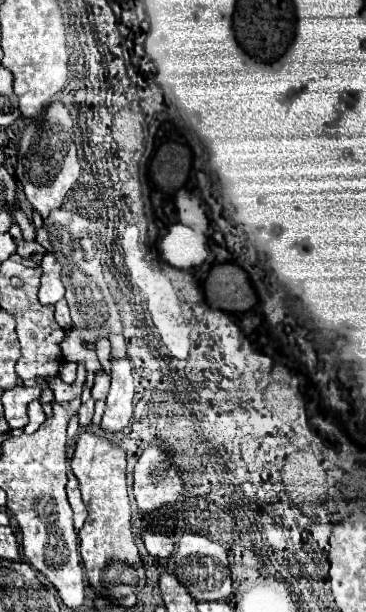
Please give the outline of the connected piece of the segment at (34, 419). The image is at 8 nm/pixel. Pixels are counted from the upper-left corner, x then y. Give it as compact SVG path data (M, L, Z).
M31 402L29 404L29 424L25 426L25 434L33 434L43 422L45 422L45 414L41 408L41 402Z

